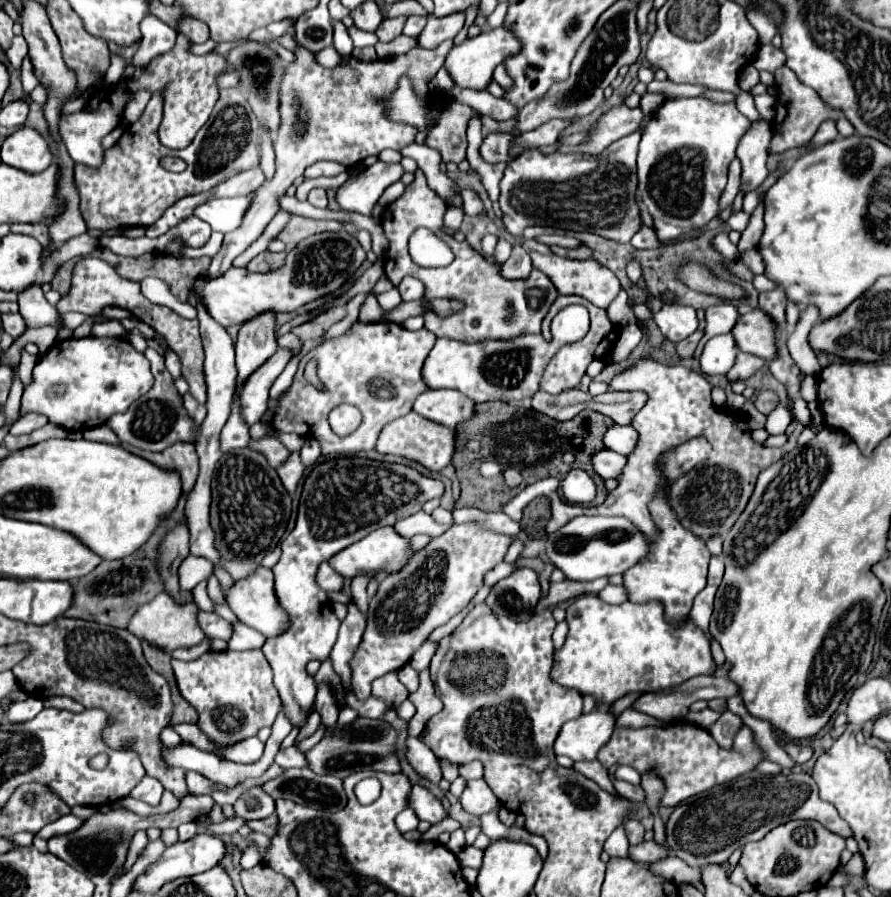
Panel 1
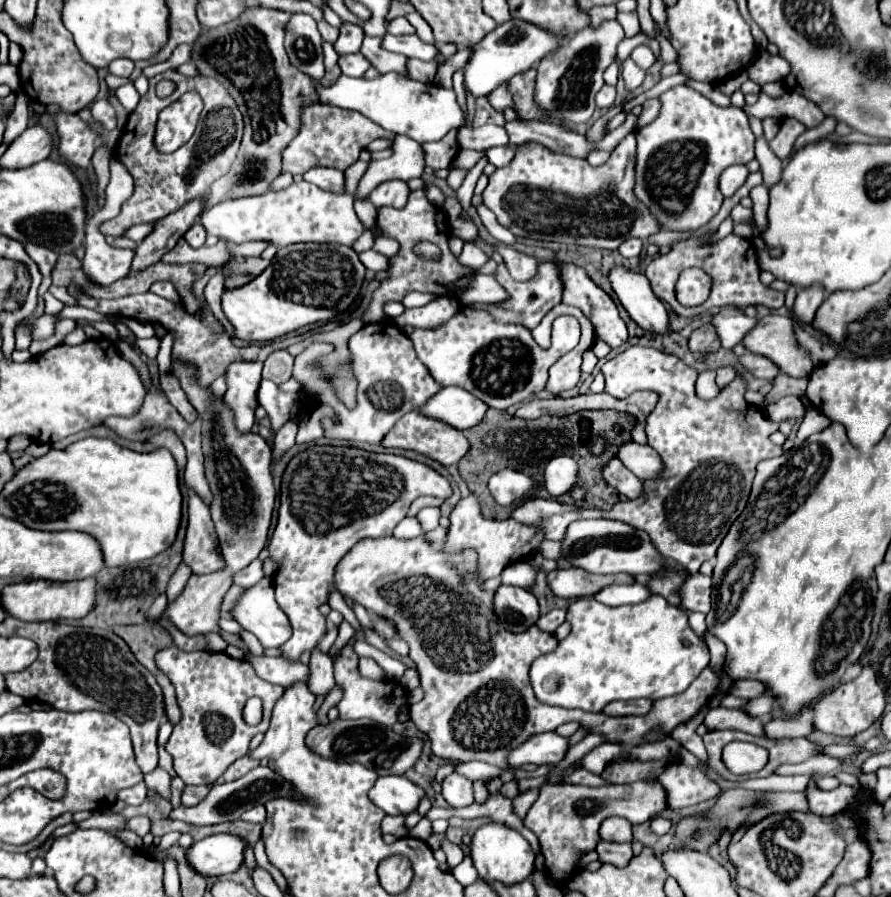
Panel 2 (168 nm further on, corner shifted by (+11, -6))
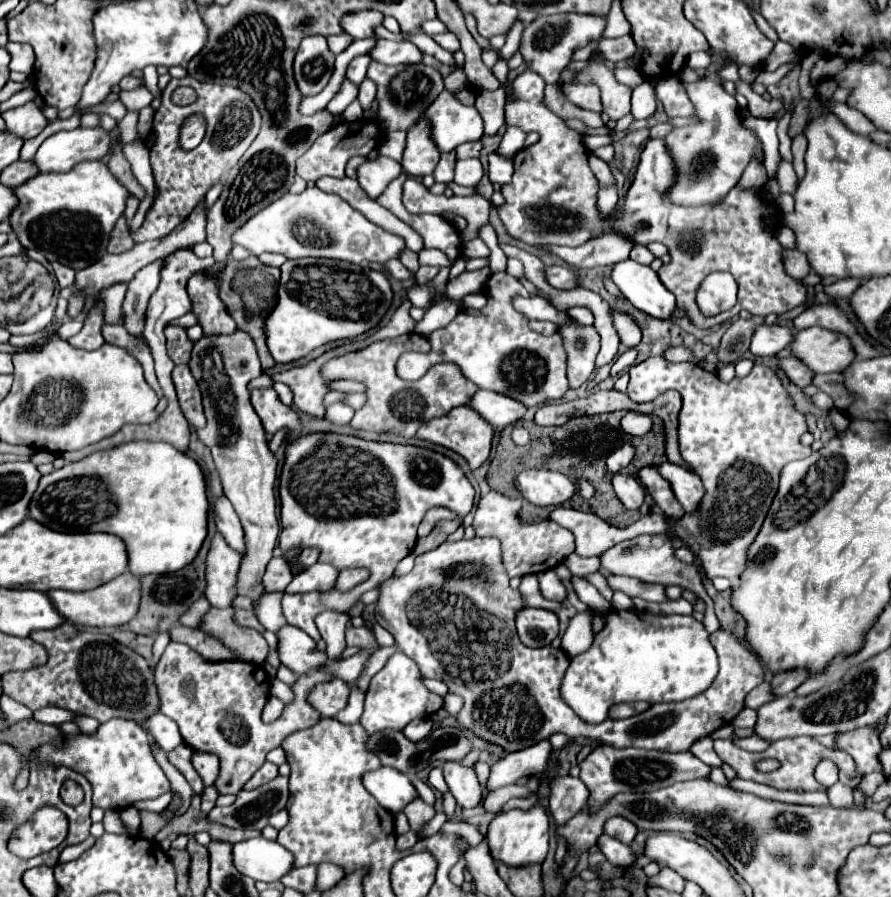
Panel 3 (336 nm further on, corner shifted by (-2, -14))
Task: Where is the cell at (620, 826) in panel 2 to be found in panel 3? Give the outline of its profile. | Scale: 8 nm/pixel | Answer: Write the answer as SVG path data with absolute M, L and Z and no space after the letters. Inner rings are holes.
M612 817L612 819L608 819L606 825L604 825L604 833L610 835L610 837L620 839L620 841L626 843L626 845L630 845L630 843L634 841L638 829L636 829L634 823L630 823L630 821L624 819L624 817Z

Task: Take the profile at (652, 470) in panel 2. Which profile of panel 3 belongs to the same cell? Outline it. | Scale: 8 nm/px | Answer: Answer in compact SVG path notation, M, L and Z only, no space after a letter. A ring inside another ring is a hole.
M670 461L660 463L658 473L662 475L662 479L666 479L670 483L670 489L674 491L674 495L680 501L680 505L684 507L684 511L698 509L698 501L704 495L704 487L696 473L688 471L682 465L674 465Z

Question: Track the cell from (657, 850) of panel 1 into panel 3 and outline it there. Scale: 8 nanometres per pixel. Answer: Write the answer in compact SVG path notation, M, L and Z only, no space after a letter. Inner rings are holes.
M602 835L598 839L598 847L600 851L604 853L604 857L614 863L614 867L624 867L624 869L630 869L634 867L636 863L636 853L632 851L632 847L620 843L618 839L614 837L608 837L608 835Z

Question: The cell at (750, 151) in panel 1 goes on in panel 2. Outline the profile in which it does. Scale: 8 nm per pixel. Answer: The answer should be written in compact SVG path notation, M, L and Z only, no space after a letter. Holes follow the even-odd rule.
M759 185L751 189L751 199L753 199L753 217L759 233L765 231L765 221L767 221L767 205L769 205L769 191L767 187Z

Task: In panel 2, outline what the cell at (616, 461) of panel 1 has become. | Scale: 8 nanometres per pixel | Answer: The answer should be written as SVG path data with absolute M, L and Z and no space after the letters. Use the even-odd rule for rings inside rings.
M619 459L609 461L609 465L603 469L603 477L609 485L613 485L621 495L629 499L643 495L643 481L635 479L635 475Z

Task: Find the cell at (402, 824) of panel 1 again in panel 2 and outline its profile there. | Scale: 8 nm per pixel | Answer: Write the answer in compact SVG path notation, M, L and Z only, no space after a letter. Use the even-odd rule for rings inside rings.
M387 815L383 819L383 823L381 823L381 829L383 829L383 833L393 833L399 839L405 837L405 835L409 835L409 829L403 823L403 815L395 815L395 817Z

